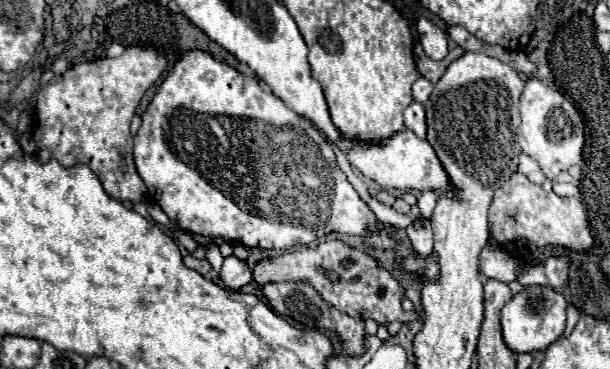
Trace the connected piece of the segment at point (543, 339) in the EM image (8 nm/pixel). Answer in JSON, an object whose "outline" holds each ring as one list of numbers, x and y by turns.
{"outline":[[534,285,530,289,524,289,522,293,514,295,514,299,502,307,502,337,504,337,506,347,514,353,532,353,532,351,546,349,552,341,556,341,564,333,564,327,566,327,566,299,564,295,556,293,550,287]]}

